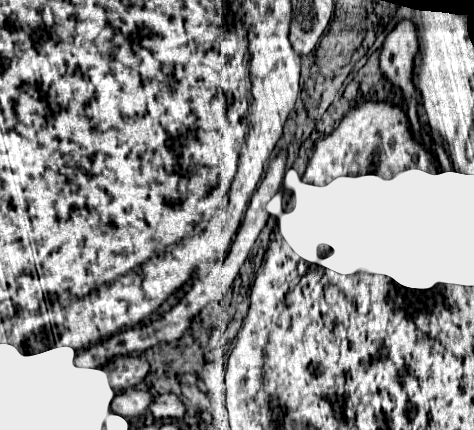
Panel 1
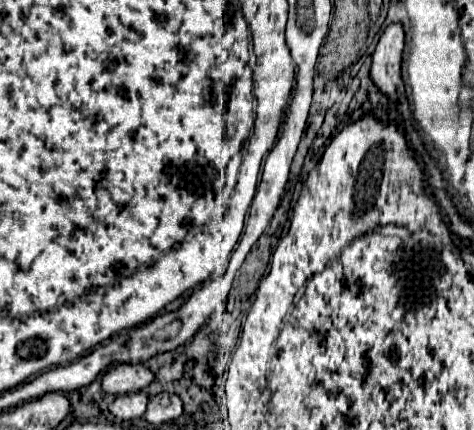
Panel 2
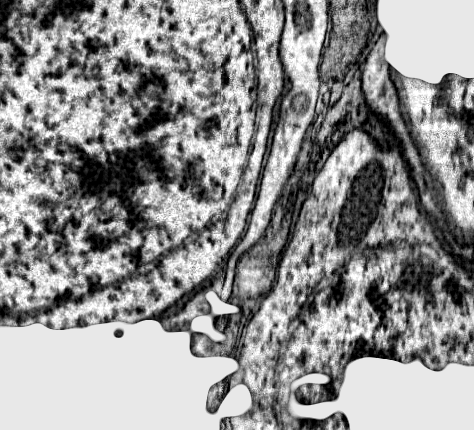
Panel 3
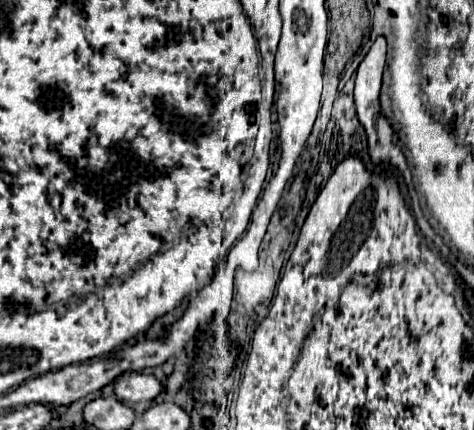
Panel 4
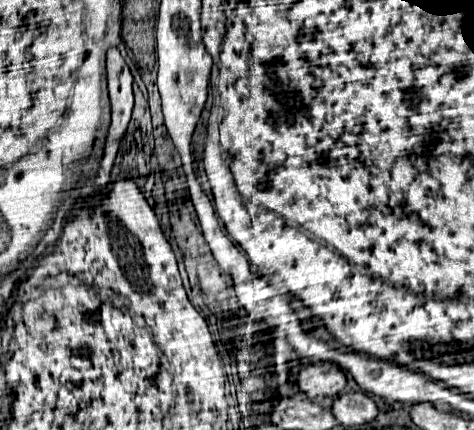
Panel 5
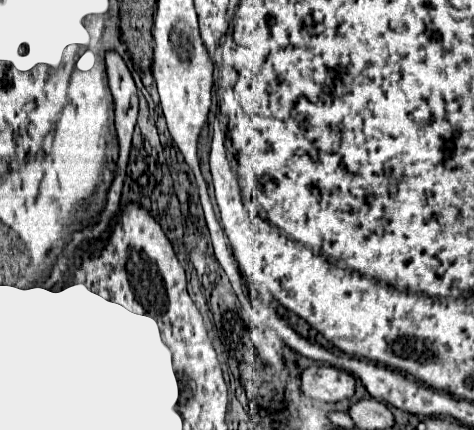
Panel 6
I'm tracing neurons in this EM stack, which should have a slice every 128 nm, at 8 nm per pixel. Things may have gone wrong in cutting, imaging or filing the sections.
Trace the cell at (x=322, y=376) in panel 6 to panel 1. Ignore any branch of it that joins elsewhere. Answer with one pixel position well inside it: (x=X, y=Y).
(x=125, y=372)

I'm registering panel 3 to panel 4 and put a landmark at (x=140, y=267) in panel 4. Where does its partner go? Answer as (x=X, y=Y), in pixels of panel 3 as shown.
(x=138, y=271)

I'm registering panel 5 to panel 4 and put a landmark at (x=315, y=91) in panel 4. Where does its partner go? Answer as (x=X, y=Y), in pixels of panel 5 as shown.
(x=163, y=88)

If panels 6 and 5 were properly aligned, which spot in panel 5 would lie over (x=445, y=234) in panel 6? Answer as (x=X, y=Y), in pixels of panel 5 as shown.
(x=438, y=227)

